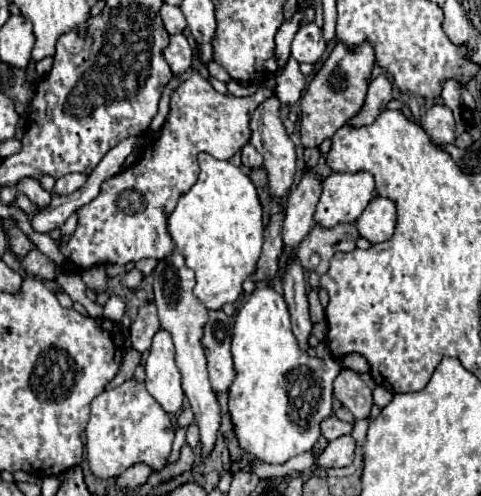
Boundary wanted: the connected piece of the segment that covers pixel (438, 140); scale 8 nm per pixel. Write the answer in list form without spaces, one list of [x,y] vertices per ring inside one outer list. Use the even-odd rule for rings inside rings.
[[[435,104],[431,106],[421,118],[421,126],[437,146],[451,144],[455,140],[455,120],[453,112],[445,104]]]

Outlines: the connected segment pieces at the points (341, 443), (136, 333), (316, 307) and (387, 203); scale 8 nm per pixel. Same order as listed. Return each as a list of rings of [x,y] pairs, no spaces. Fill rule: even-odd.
[[[345,434],[341,438],[335,438],[329,442],[329,446],[317,456],[317,464],[323,468],[343,468],[351,466],[355,458],[355,440],[351,434]]]
[[[147,302],[143,308],[139,308],[137,318],[131,324],[131,344],[139,352],[147,352],[153,340],[153,334],[161,328],[161,322],[157,318],[157,308],[153,302]]]
[[[309,292],[309,316],[311,316],[311,322],[317,324],[317,322],[325,322],[325,314],[323,314],[323,306],[319,304],[319,296],[317,292]]]
[[[375,196],[363,210],[355,226],[365,240],[369,240],[371,244],[379,244],[393,236],[395,222],[397,222],[395,204],[389,198]]]

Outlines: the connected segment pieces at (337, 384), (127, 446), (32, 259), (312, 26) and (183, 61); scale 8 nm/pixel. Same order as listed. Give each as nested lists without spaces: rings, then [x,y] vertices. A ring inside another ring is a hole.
[[[343,368],[339,376],[333,380],[333,392],[341,400],[341,404],[351,410],[355,420],[369,416],[373,406],[371,388],[359,378],[357,372]]]
[[[127,380],[117,388],[101,392],[93,402],[91,402],[91,418],[85,428],[85,448],[87,448],[87,460],[89,468],[97,478],[113,478],[125,472],[129,466],[137,462],[149,464],[153,470],[159,470],[165,466],[171,448],[173,448],[173,424],[169,414],[161,410],[161,404],[147,392],[143,382],[137,380]]]
[[[39,250],[29,252],[29,254],[21,260],[21,266],[25,268],[25,272],[33,274],[35,278],[55,280],[55,268],[57,268],[57,266],[55,266],[45,254],[41,254]]]
[[[315,22],[303,24],[293,40],[291,56],[297,62],[317,62],[325,52],[325,38]]]
[[[173,34],[171,42],[165,50],[165,60],[171,66],[173,76],[185,74],[191,68],[191,58],[193,58],[193,50],[191,50],[187,38],[183,34]]]

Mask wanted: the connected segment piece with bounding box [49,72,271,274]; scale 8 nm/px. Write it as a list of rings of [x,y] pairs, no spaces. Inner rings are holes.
[[[193,72],[191,78],[173,92],[171,110],[157,140],[143,150],[133,166],[105,180],[99,196],[77,210],[79,222],[73,236],[61,242],[61,228],[49,232],[69,262],[67,270],[79,274],[99,264],[123,266],[143,258],[167,258],[175,248],[169,238],[167,218],[177,198],[197,182],[197,154],[207,152],[219,160],[229,160],[249,142],[249,112],[269,96],[271,90],[265,86],[247,98],[223,96],[215,92],[205,78]]]

